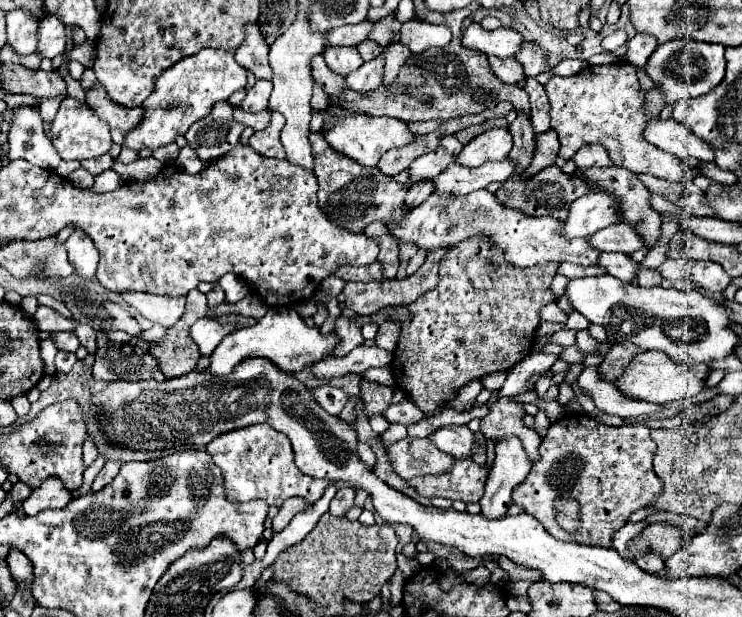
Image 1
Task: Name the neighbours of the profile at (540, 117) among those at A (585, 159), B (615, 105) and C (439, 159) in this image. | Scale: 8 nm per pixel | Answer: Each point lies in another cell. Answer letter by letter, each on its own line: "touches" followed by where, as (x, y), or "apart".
A: apart
B: touches (549, 105)
C: apart

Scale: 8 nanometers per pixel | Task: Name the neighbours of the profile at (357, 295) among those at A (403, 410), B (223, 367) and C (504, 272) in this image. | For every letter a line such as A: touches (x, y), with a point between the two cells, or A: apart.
A: apart
B: apart
C: touches (437, 280)

